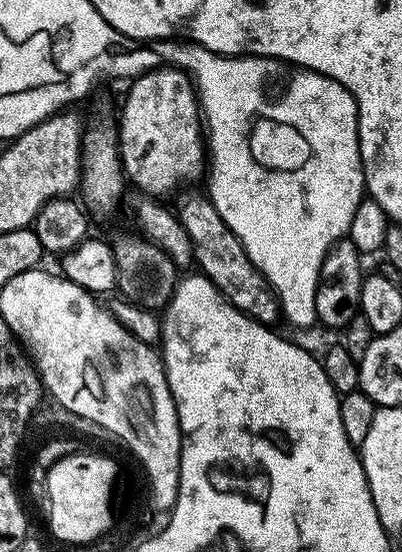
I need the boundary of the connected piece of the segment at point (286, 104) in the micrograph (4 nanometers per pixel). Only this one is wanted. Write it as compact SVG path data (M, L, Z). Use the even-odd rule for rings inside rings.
M164 43L156 47L140 47L135 53L134 50L128 49L124 53L124 73L128 79L135 79L143 75L149 69L157 68L163 62L165 66L183 69L185 73L194 78L196 92L200 98L200 111L203 120L206 122L206 149L210 154L210 164L206 169L206 182L208 181L209 189L206 189L207 196L210 198L212 205L222 215L226 227L242 243L246 255L266 275L266 279L274 287L274 291L280 296L280 307L283 316L288 317L288 321L298 328L304 329L307 325L316 325L317 318L315 313L315 293L316 288L320 285L320 268L323 265L324 257L327 256L329 249L345 236L344 233L352 225L352 220L356 217L356 212L361 212L362 202L366 197L364 187L364 168L360 162L360 144L358 143L358 119L356 118L356 100L338 83L333 77L327 77L321 73L311 71L297 72L297 77L292 77L288 81L288 86L284 89L281 97L268 98L268 80L272 77L272 72L278 68L275 60L267 57L251 57L248 55L242 57L230 57L223 53L210 51L204 45L195 43Z

